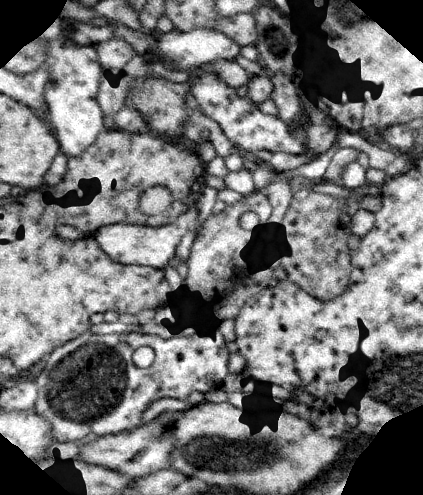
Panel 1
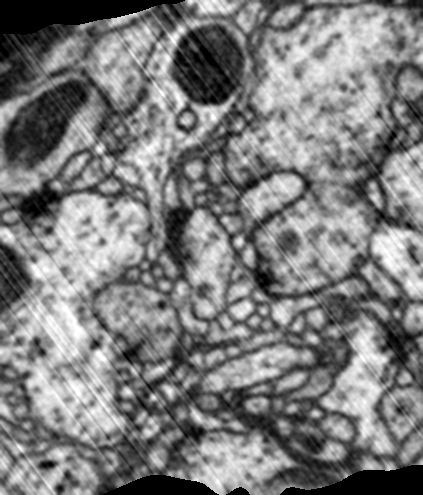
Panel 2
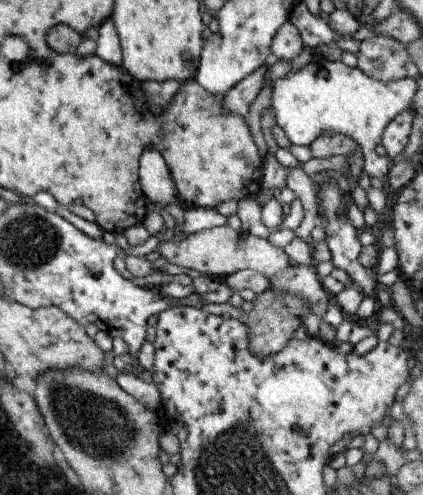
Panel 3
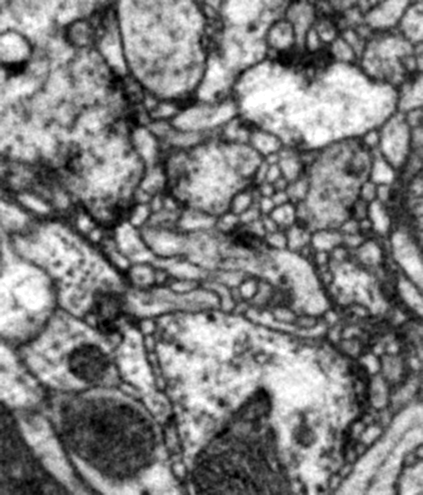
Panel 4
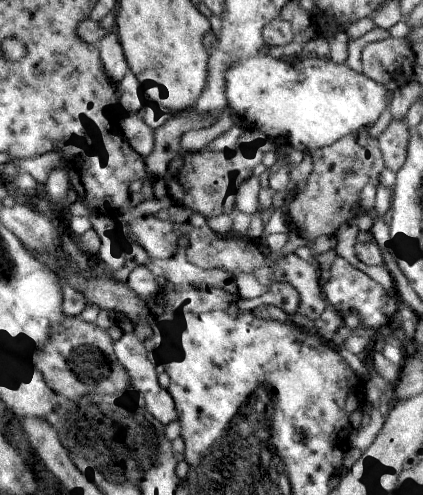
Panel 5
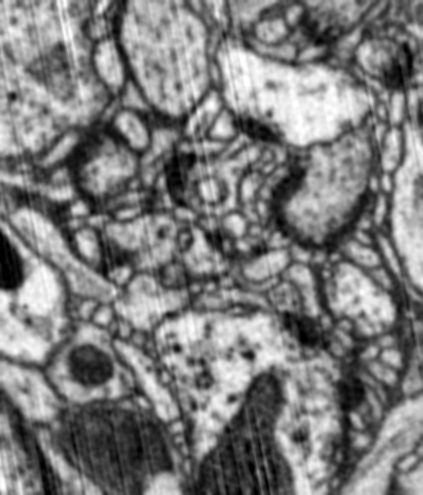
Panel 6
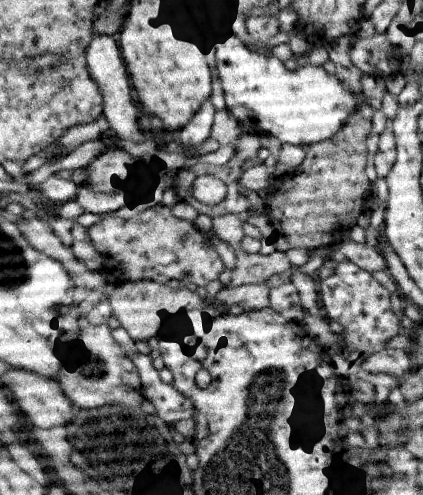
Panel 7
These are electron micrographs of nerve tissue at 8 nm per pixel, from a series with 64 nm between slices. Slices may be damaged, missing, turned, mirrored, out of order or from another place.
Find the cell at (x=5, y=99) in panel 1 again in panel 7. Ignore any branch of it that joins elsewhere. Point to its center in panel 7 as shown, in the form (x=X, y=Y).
(x=164, y=49)

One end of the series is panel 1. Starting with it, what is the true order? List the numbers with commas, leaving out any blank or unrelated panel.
1, 2, 3, 4, 5, 6, 7

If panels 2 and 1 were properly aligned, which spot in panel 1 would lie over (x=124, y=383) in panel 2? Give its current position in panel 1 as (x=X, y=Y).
(x=368, y=209)

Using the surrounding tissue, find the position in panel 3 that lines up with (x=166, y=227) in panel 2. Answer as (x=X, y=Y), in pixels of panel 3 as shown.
(x=189, y=292)

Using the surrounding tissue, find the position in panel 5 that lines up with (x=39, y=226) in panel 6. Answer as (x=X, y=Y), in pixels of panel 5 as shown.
(x=39, y=226)

